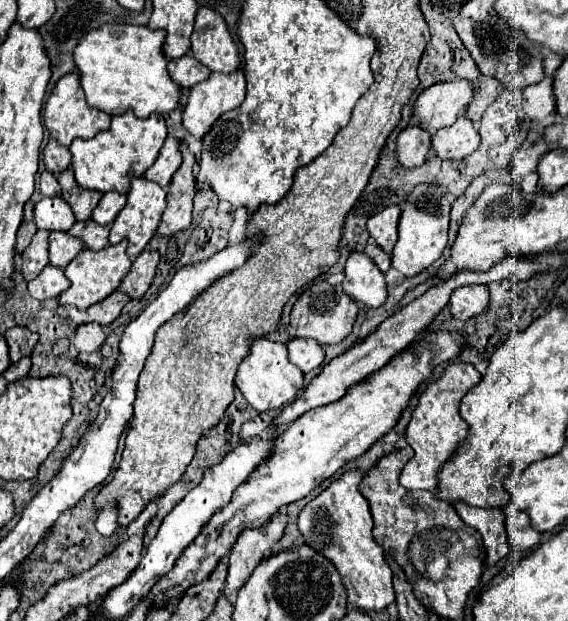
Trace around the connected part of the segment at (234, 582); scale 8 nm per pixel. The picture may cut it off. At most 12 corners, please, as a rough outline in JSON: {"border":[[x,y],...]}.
{"border":[[287,515],[239,535],[227,557],[227,599],[283,537]]}

